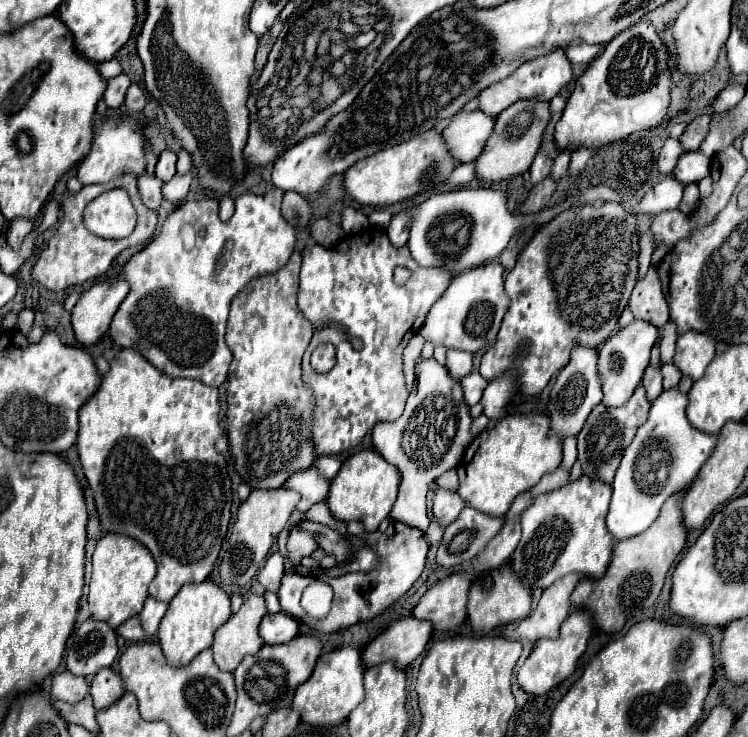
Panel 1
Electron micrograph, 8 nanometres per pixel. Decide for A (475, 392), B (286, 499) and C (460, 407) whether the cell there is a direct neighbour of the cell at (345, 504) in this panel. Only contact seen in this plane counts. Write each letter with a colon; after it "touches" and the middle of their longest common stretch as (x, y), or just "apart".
A: apart
B: apart
C: touches (398, 473)

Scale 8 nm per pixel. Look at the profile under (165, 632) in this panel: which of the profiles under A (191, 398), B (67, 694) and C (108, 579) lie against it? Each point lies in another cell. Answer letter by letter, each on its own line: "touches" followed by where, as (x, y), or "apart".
A: touches (187, 583)
B: apart
C: apart

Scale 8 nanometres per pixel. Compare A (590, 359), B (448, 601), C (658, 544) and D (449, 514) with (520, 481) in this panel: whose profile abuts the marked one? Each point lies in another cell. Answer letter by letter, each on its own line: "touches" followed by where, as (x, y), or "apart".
A: touches (548, 428)
B: apart
C: apart
D: touches (461, 497)

